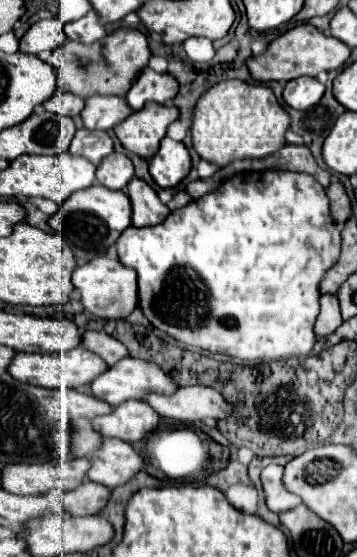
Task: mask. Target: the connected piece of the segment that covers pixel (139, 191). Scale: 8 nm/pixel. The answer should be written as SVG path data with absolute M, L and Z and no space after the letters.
M134 177L128 183L126 193L132 203L132 225L136 225L136 227L158 225L168 217L170 209L158 199L156 191L142 179Z

